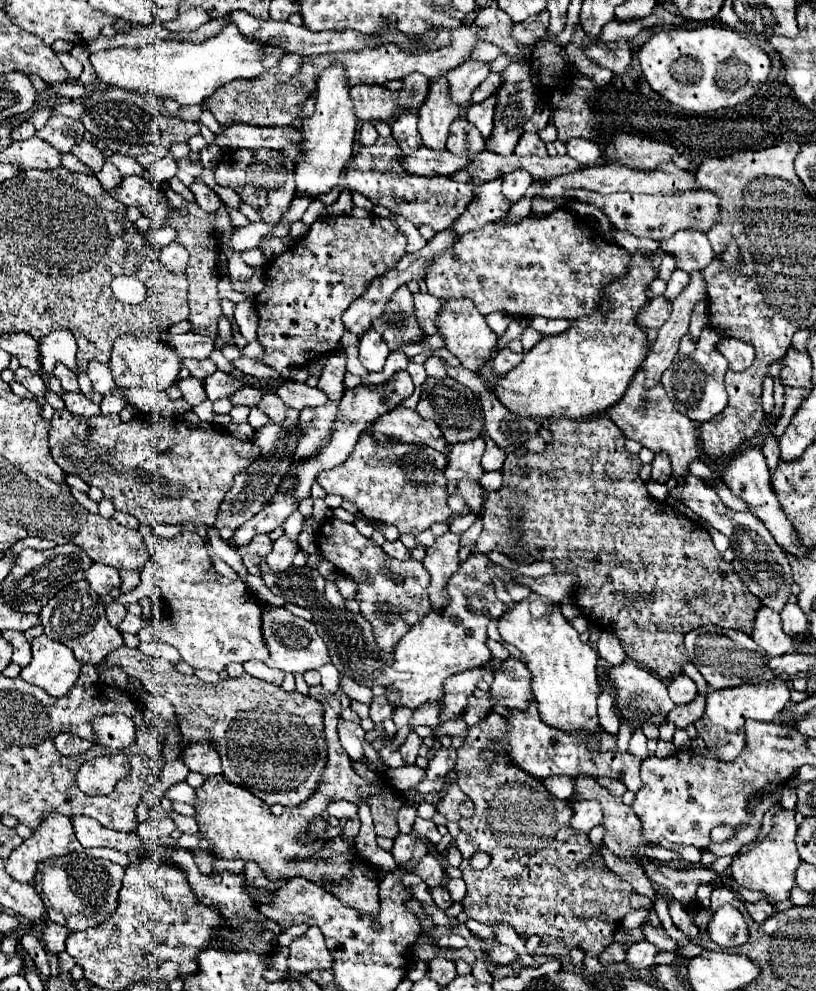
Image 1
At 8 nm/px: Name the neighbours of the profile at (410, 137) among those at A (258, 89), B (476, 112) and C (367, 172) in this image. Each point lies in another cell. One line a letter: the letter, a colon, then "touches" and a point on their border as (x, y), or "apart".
A: apart
B: apart
C: touches (397, 144)

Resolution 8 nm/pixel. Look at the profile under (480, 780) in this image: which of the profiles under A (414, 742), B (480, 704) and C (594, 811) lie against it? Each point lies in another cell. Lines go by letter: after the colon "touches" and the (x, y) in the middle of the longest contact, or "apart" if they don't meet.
A: apart
B: touches (481, 721)
C: touches (573, 827)

